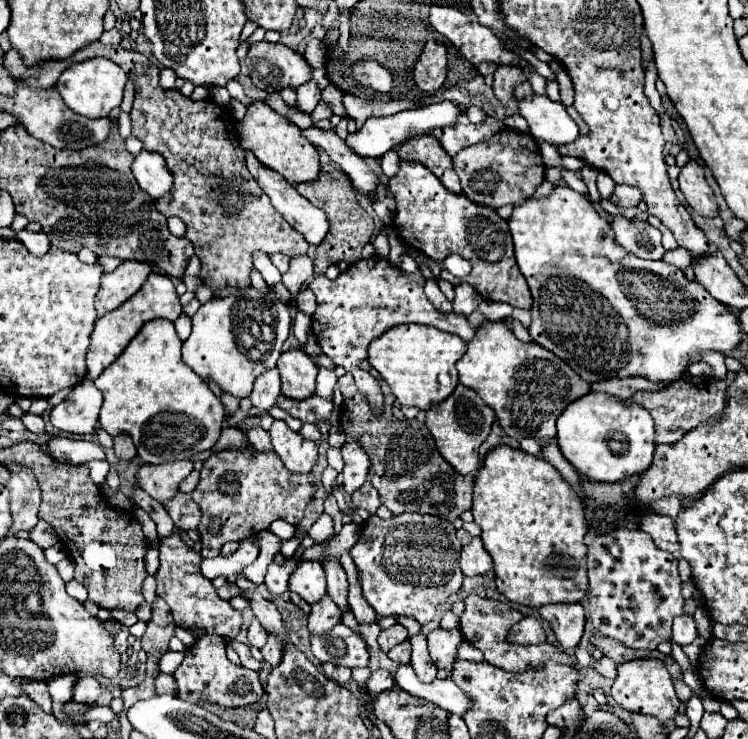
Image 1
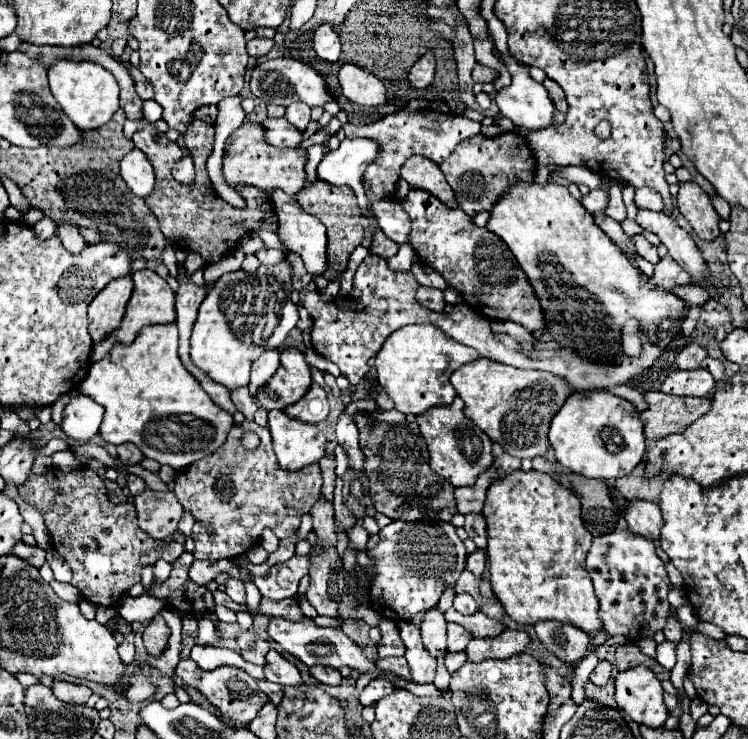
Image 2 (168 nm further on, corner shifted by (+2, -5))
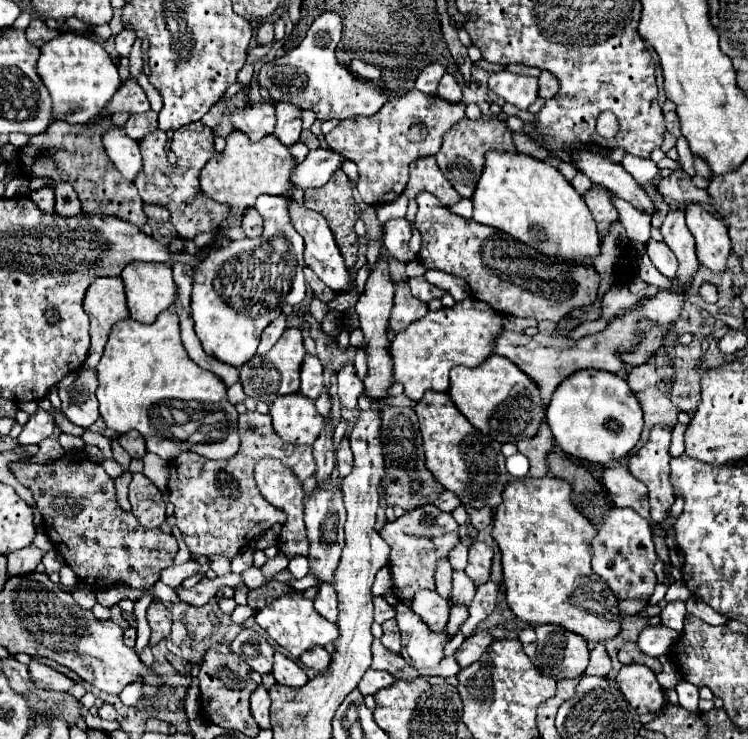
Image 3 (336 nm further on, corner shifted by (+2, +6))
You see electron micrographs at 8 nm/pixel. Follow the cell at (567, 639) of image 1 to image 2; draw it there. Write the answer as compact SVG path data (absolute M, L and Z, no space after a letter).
M536 623L534 629L544 647L552 651L558 659L566 663L576 663L584 657L590 637L584 635L580 627L572 627L570 623Z

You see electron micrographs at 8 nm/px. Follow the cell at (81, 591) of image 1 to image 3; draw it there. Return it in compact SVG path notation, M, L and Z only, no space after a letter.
M51 549L43 555L41 560L43 565L45 566L45 572L50 574L53 571L58 572L60 568L64 565L64 561L58 555L55 549Z

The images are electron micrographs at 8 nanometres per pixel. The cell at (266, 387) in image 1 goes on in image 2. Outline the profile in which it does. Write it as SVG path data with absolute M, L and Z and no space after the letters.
M266 351L260 359L252 363L252 375L248 385L248 389L252 391L252 397L256 397L256 391L260 391L260 387L264 387L268 379L272 379L272 375L278 369L278 359L280 359L278 351Z

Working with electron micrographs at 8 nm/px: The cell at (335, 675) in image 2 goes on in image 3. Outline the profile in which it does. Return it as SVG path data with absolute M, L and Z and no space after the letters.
M316 646L308 652L304 652L304 656L300 656L300 662L306 666L306 668L312 668L312 670L318 670L318 672L324 672L330 664L330 654L322 648L322 646Z

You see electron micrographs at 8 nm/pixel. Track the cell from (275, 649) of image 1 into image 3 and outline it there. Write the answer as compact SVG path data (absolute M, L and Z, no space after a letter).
M276 652L274 656L274 670L272 670L274 678L278 684L284 684L284 686L290 686L290 688L300 688L308 682L308 676L306 672L290 658L286 658L284 654Z

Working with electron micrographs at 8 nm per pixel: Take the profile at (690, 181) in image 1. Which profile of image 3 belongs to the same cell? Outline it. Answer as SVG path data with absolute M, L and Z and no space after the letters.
M690 204L686 208L686 224L696 238L698 262L714 274L722 274L730 256L730 238L726 224L698 204Z

